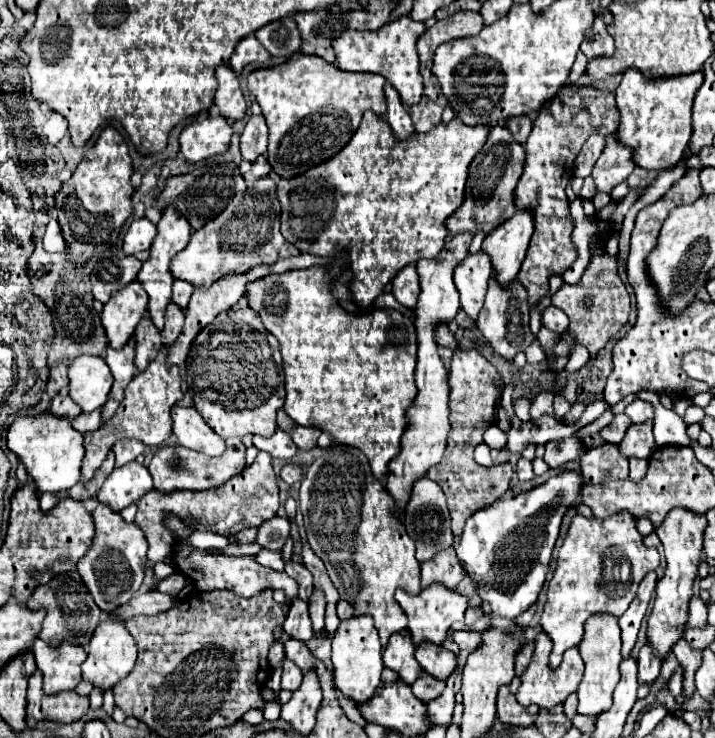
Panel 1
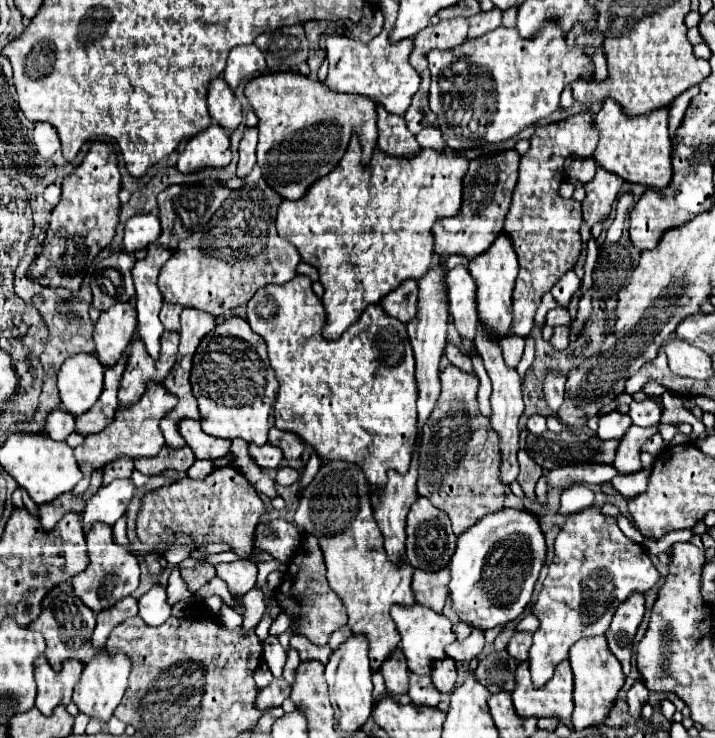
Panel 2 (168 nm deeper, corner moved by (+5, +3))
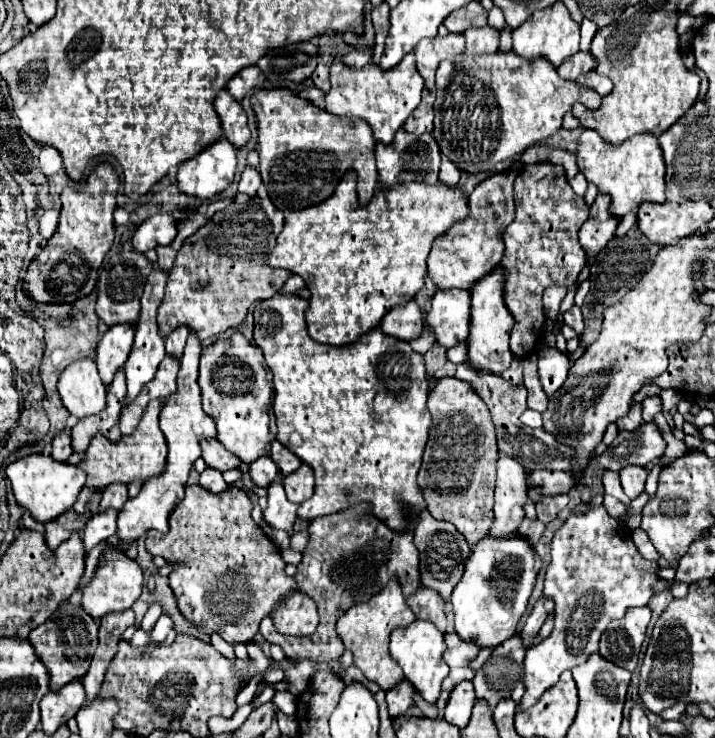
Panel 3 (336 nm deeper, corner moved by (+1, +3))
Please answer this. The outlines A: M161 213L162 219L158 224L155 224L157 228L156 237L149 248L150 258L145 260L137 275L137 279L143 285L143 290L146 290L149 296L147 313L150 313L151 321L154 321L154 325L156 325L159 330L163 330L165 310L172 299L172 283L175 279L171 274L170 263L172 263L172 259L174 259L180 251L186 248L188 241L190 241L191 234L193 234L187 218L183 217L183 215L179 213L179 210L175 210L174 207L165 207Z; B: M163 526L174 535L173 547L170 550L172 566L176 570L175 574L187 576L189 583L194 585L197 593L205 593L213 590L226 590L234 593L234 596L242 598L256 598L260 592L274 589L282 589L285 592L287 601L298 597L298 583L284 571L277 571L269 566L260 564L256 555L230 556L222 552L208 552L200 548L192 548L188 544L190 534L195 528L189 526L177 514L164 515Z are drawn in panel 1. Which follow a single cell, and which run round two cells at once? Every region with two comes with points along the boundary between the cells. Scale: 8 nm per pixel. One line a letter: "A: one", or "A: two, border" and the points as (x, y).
A: one
B: one

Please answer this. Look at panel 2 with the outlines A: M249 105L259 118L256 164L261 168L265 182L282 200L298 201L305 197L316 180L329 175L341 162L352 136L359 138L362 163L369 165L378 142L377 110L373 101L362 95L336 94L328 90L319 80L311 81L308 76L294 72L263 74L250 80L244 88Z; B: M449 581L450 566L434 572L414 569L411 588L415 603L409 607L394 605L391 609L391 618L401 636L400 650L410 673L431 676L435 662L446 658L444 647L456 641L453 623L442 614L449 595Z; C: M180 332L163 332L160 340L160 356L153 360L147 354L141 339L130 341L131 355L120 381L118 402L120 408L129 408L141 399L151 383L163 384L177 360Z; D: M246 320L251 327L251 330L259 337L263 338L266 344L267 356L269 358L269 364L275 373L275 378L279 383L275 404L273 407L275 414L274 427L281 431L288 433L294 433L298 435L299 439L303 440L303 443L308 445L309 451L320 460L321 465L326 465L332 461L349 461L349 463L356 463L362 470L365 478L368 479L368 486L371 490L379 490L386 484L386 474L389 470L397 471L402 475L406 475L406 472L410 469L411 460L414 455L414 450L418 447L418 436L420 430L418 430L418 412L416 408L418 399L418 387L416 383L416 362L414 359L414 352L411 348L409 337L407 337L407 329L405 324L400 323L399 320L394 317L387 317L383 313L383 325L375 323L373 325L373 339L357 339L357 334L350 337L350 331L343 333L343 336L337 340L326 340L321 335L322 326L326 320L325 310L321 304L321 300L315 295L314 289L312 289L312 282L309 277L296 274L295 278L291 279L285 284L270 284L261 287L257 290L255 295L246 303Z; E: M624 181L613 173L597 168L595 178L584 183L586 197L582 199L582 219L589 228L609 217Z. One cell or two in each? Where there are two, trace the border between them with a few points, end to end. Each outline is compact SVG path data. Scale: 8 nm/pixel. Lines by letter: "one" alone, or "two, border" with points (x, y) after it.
A: one
B: two, border (415, 603), (428, 606), (441, 614)
C: one
D: one
E: one

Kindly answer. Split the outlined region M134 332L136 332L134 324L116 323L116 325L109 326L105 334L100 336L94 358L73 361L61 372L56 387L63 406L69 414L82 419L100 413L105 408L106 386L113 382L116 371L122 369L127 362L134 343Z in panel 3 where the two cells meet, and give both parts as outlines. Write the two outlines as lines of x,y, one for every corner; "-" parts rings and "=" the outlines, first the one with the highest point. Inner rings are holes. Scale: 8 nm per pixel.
116,323
100,336
94,361
105,386
113,382
116,371
122,369
127,362
134,343
134,332
134,324
=
94,358
78,359
65,367
56,387
63,406
76,418
88,418
105,408
107,389

